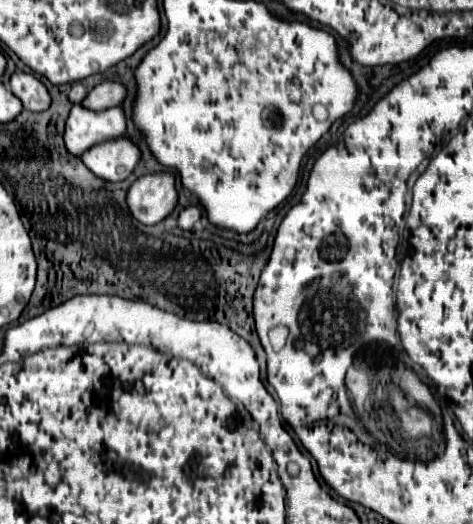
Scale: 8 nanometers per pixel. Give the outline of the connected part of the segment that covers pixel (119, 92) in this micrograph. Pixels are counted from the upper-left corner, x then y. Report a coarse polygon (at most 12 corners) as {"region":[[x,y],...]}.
{"region":[[102,82],[90,90],[82,106],[90,110],[120,106],[128,88]]}

